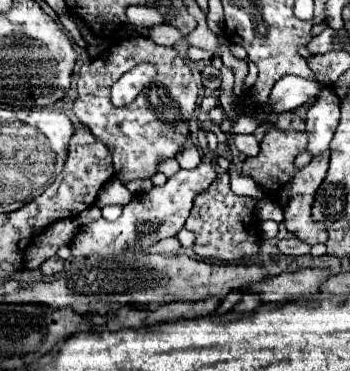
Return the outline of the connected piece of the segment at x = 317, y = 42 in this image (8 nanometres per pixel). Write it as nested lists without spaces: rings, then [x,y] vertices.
[[[326,27],[320,35],[312,37],[312,41],[306,45],[306,49],[310,51],[310,55],[320,55],[320,53],[326,53],[332,49],[332,35],[334,35],[334,29]]]

